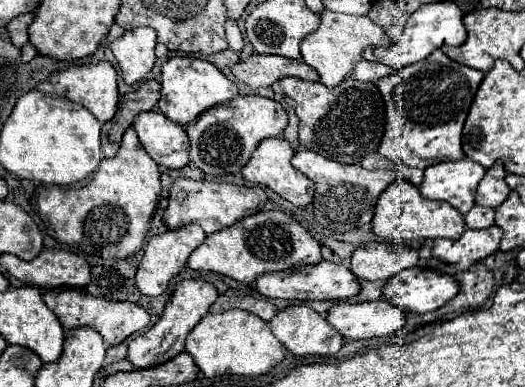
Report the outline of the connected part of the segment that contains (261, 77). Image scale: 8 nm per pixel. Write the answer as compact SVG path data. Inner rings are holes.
M253 54L237 62L231 68L231 72L239 82L251 86L253 90L269 88L273 82L287 76L295 76L307 82L319 82L319 74L311 66L307 66L303 60L287 60L283 56Z

